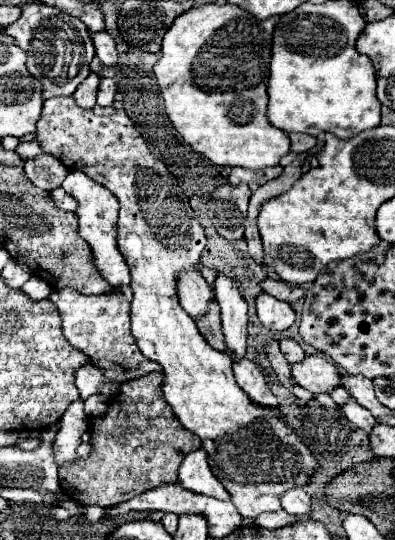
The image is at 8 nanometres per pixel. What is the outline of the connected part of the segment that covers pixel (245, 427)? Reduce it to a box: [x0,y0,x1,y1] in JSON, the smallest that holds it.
[36,98,318,518]

